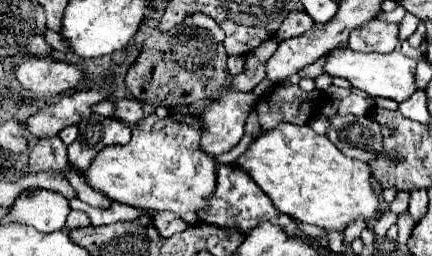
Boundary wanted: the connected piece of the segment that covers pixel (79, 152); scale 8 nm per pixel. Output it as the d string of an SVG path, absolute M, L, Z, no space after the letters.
M90 114L78 124L78 138L68 146L70 166L86 170L92 158L106 146L126 144L130 140L130 128L122 120Z

